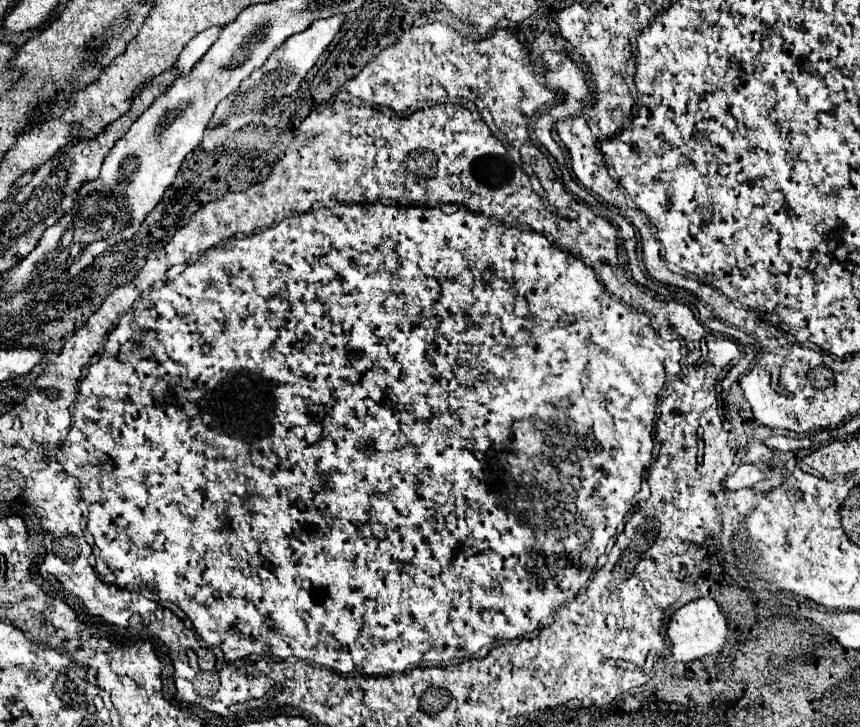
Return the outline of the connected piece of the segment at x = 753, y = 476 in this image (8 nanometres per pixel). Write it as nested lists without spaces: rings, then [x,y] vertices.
[[[743,465],[735,473],[735,483],[741,485],[741,487],[751,487],[751,485],[755,485],[761,479],[763,479],[763,473],[757,471],[753,465]]]

